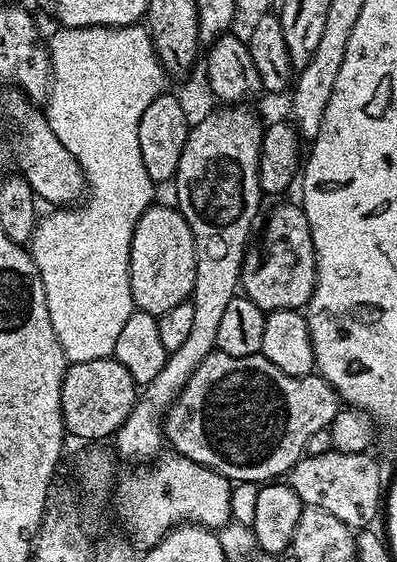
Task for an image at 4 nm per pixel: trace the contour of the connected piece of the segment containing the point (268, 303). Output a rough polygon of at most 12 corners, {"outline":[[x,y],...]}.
{"outline":[[304,208],[269,214],[241,266],[260,310],[300,310],[317,283]]}

